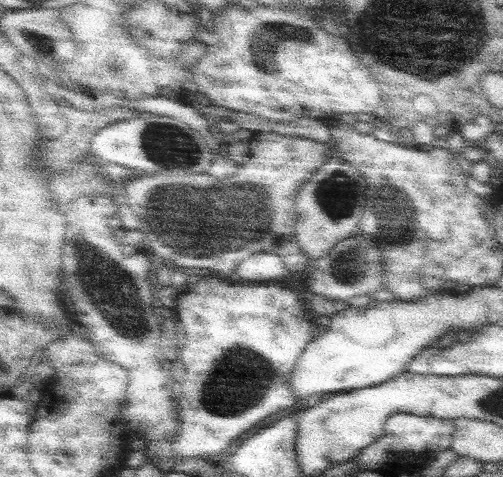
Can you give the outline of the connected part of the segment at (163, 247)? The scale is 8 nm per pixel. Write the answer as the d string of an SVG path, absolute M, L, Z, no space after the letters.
M273 131L266 133L254 132L249 140L249 148L250 158L238 166L238 170L236 170L232 176L226 177L219 182L206 171L188 176L169 175L168 173L154 176L144 175L143 177L138 176L136 179L132 179L123 184L121 187L121 197L125 200L125 204L140 216L140 231L148 236L146 246L152 250L152 254L160 256L162 260L174 260L176 266L184 266L184 268L208 268L208 270L212 270L214 274L218 274L220 278L228 278L228 280L235 278L235 271L240 265L240 262L246 260L247 256L257 253L274 252L280 255L289 272L302 272L302 270L304 270L304 264L310 264L308 254L306 254L298 243L298 236L294 228L294 226L296 226L296 196L298 196L300 188L306 184L306 180L308 180L318 168L322 168L325 162L330 160L332 148L328 143L316 142L302 136L281 136L280 133Z

